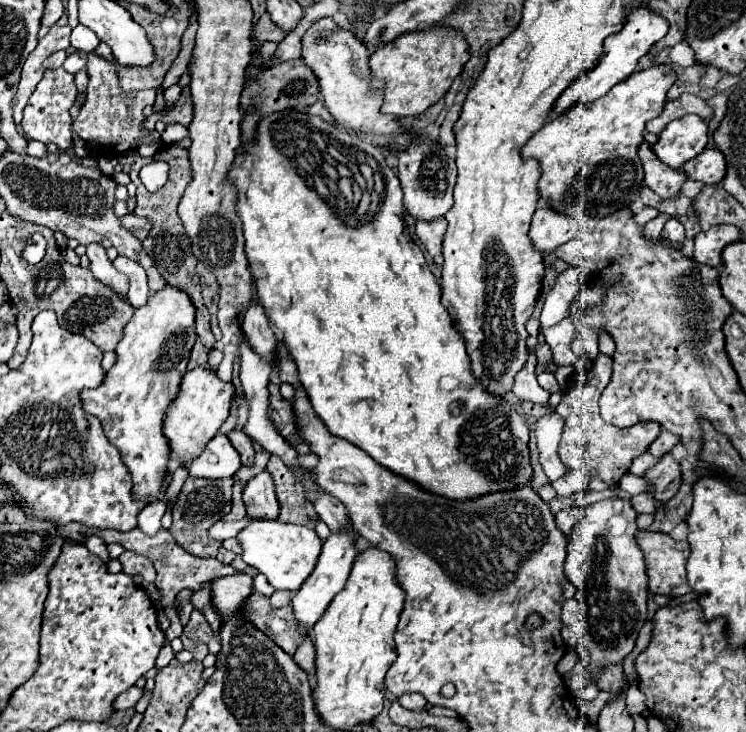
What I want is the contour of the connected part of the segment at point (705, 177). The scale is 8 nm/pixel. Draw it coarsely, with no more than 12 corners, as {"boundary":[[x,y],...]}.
{"boundary":[[707,148],[681,172],[705,186],[725,176],[725,158]]}

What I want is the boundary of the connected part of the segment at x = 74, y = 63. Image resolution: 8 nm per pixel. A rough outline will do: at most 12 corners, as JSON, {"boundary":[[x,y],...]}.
{"boundary":[[85,52],[69,54],[63,68],[75,74],[85,68]]}

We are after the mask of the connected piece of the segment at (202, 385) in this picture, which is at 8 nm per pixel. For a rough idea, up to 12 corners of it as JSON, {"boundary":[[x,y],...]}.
{"boundary":[[195,366],[165,416],[189,464],[229,416],[235,386]]}

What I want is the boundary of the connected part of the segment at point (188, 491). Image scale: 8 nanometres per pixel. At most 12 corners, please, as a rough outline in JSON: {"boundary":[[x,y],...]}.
{"boundary":[[187,478],[171,534],[193,556],[217,556],[207,530],[231,510],[231,478]]}

